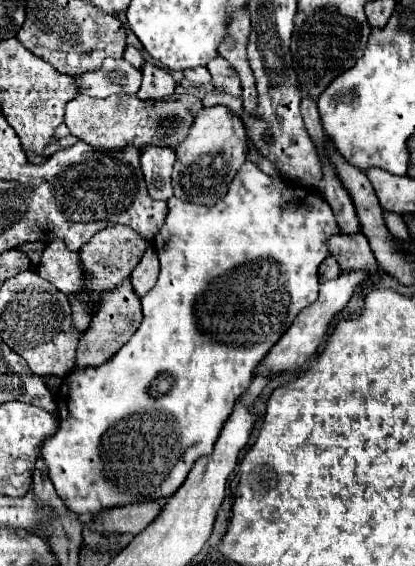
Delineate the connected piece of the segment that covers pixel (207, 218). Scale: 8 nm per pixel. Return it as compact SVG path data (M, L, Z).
M244 163L234 181L230 183L230 189L222 201L218 201L212 207L204 205L190 205L186 201L180 201L176 197L168 199L168 217L162 225L160 233L154 239L154 249L160 259L160 277L152 291L148 291L142 297L142 311L144 321L138 327L138 331L132 335L132 339L106 363L94 369L74 369L58 389L58 431L42 445L42 459L48 467L48 477L52 485L56 487L58 497L64 501L64 505L76 513L100 513L114 507L124 507L130 503L148 501L146 493L150 493L150 499L166 497L168 493L174 493L190 473L194 461L202 457L204 453L210 453L218 433L224 425L224 421L230 415L230 409L234 407L236 399L248 389L248 385L254 379L256 367L264 361L268 351L276 345L276 341L286 333L286 329L292 325L292 319L318 297L318 267L328 257L328 249L324 245L326 233L338 233L338 225L334 221L334 213L326 201L304 187L288 185L280 177L272 179L266 173L262 173L256 165Z

